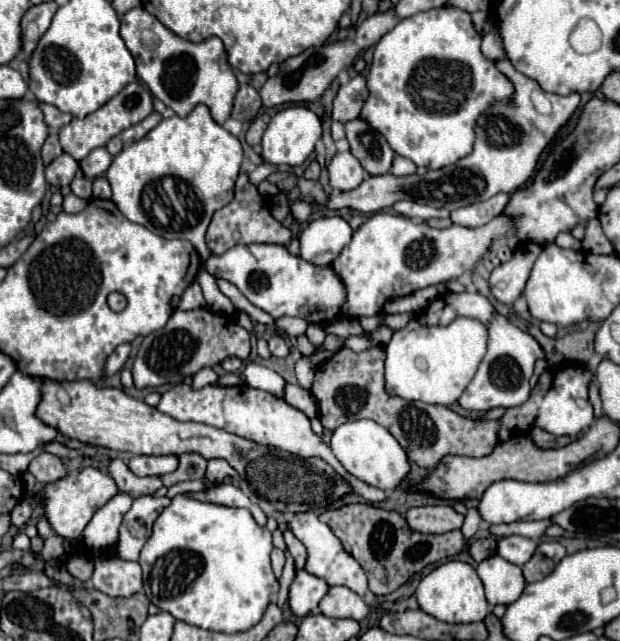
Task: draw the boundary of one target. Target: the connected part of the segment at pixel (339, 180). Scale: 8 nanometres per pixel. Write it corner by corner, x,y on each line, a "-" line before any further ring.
341,152
335,154
327,166
329,170
329,182
335,190
347,192
357,188
357,184
361,184
361,180
365,180
365,170
361,168
359,160
351,154
351,152

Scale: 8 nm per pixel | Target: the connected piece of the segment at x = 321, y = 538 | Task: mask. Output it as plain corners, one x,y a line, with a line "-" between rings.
315,512
295,514
293,520
289,522
289,528
305,544
305,548
309,552
309,558
307,558
307,564
305,564
307,572
313,572
315,576
325,578
329,586
347,586
347,588
351,588
359,596
367,594
367,576
365,576
363,568
357,564
357,560
353,560
353,556
349,556
341,548
341,542
333,536
333,532
329,530
329,526
323,524
317,518

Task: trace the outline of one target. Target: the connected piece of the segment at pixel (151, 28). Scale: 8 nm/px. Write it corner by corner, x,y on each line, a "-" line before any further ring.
133,8
121,18
121,38
135,58
137,76
149,86
153,96
169,106
177,116
185,118
197,104
205,104
217,124
223,124
229,118
237,94
237,78
227,62
223,42
217,36
193,44
169,32
143,8

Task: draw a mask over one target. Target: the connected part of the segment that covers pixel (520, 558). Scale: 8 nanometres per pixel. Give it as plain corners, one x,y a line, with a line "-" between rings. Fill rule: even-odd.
507,536
507,538
499,540
497,554
503,556
505,560
509,560
511,564
523,566
535,554
537,546
539,544
535,540
531,540
531,538
525,538
525,536

